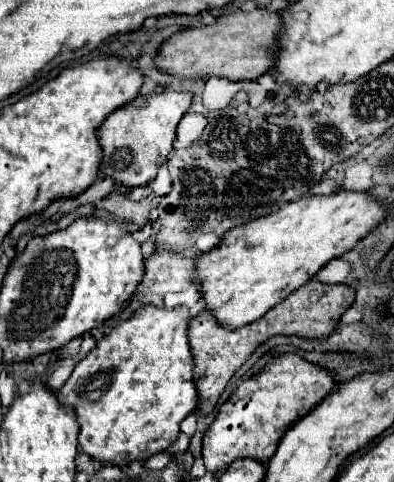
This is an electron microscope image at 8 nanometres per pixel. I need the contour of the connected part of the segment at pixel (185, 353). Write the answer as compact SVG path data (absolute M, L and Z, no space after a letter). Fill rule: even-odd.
M147 305L147 307L139 307L129 319L121 321L115 329L111 329L109 335L105 335L103 339L97 341L97 345L91 349L91 353L81 359L71 377L67 379L67 383L61 387L61 391L57 393L61 401L65 401L65 405L71 405L77 413L77 423L79 423L79 443L81 443L81 451L91 455L93 459L99 459L103 463L113 463L113 465L119 465L119 463L131 463L131 461L145 461L149 457L143 457L143 455L155 455L155 453L161 453L165 451L179 435L179 425L181 421L195 411L197 403L199 403L199 395L197 395L197 387L195 387L195 377L193 377L193 355L191 355L191 347L189 347L189 339L187 339L187 329L189 329L189 307L185 305L179 305L179 307L153 307L153 305Z

